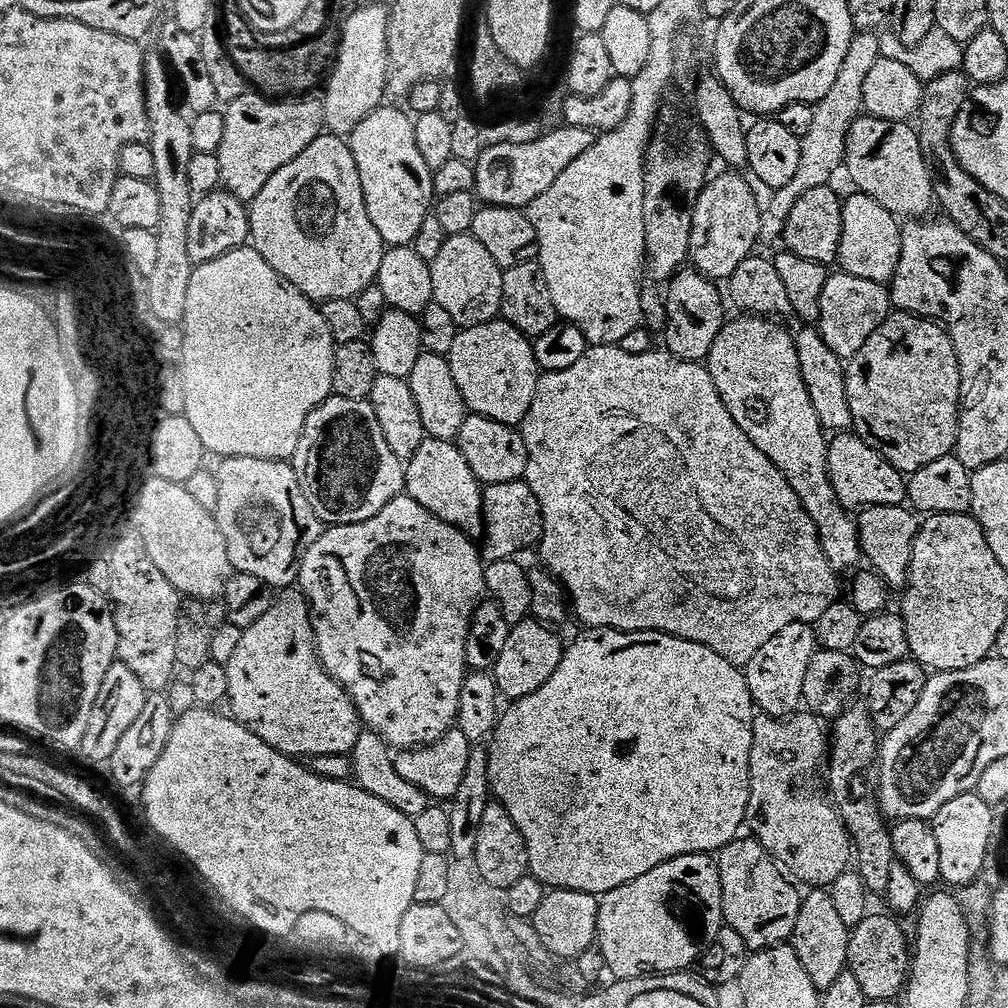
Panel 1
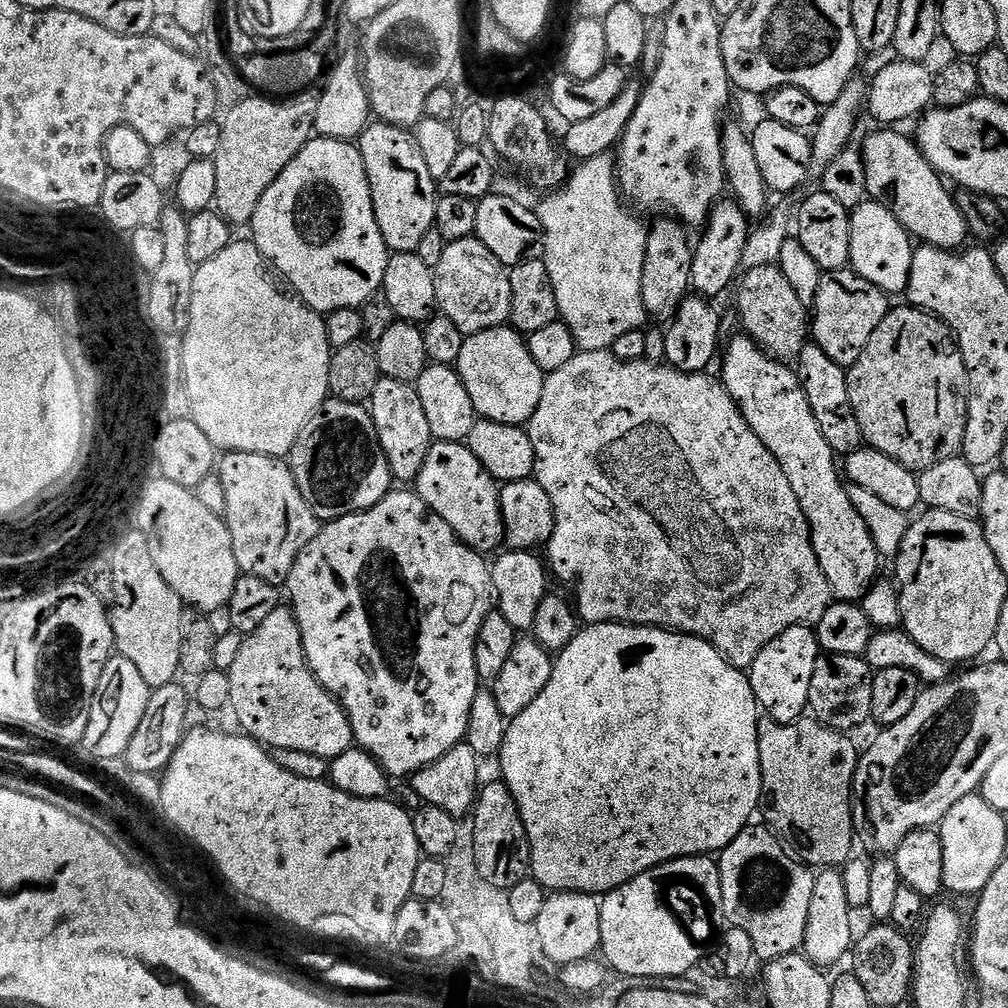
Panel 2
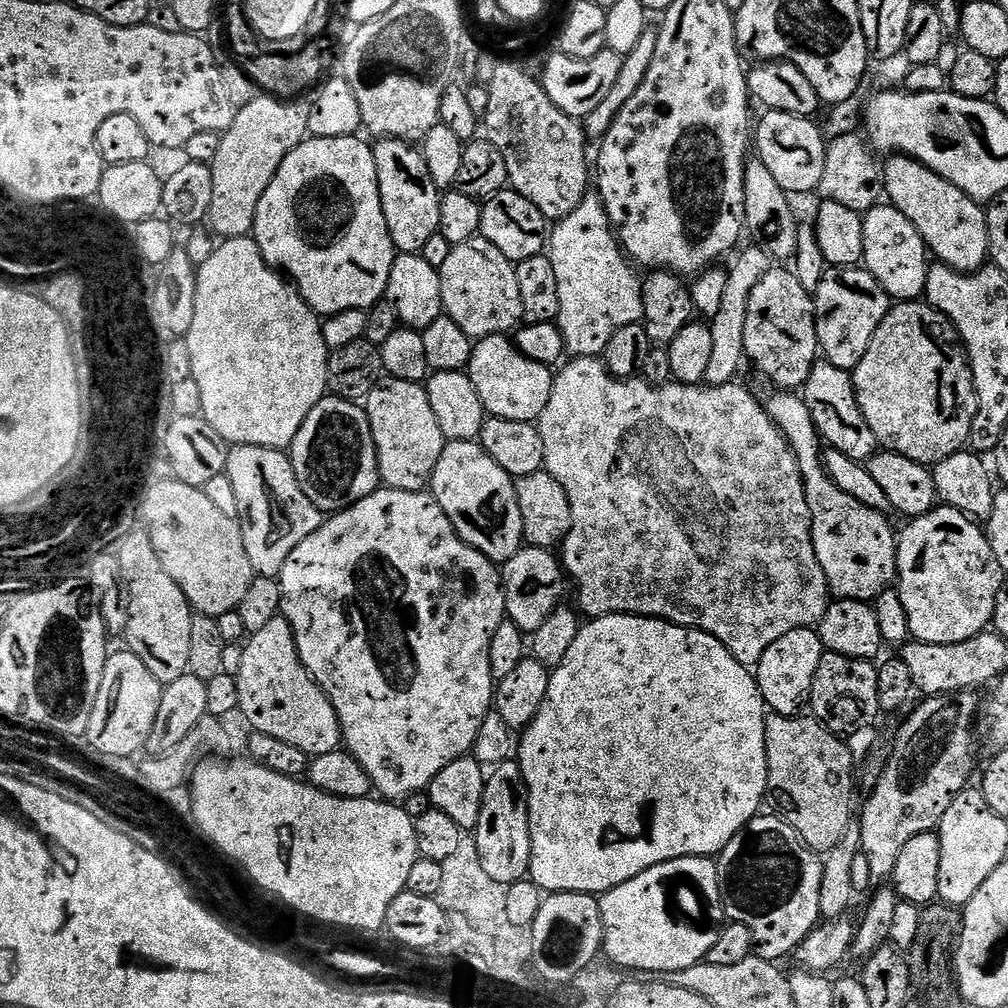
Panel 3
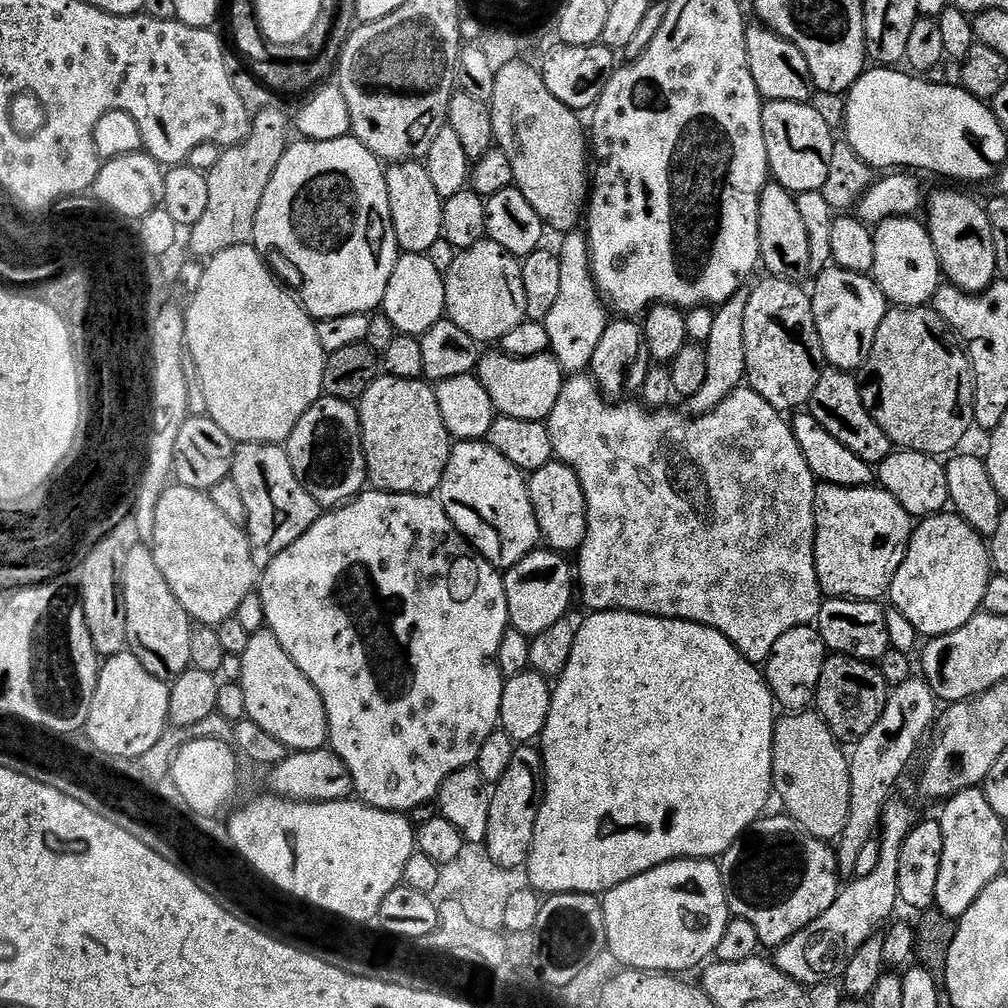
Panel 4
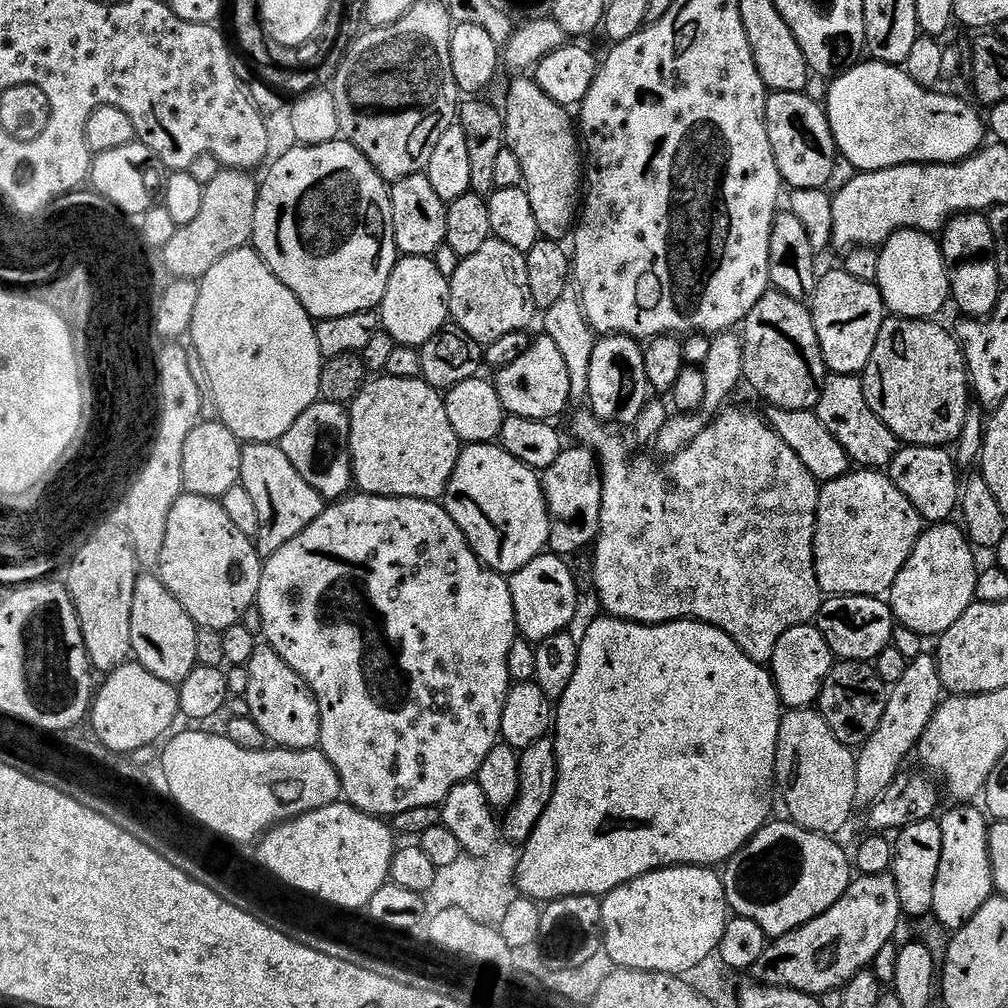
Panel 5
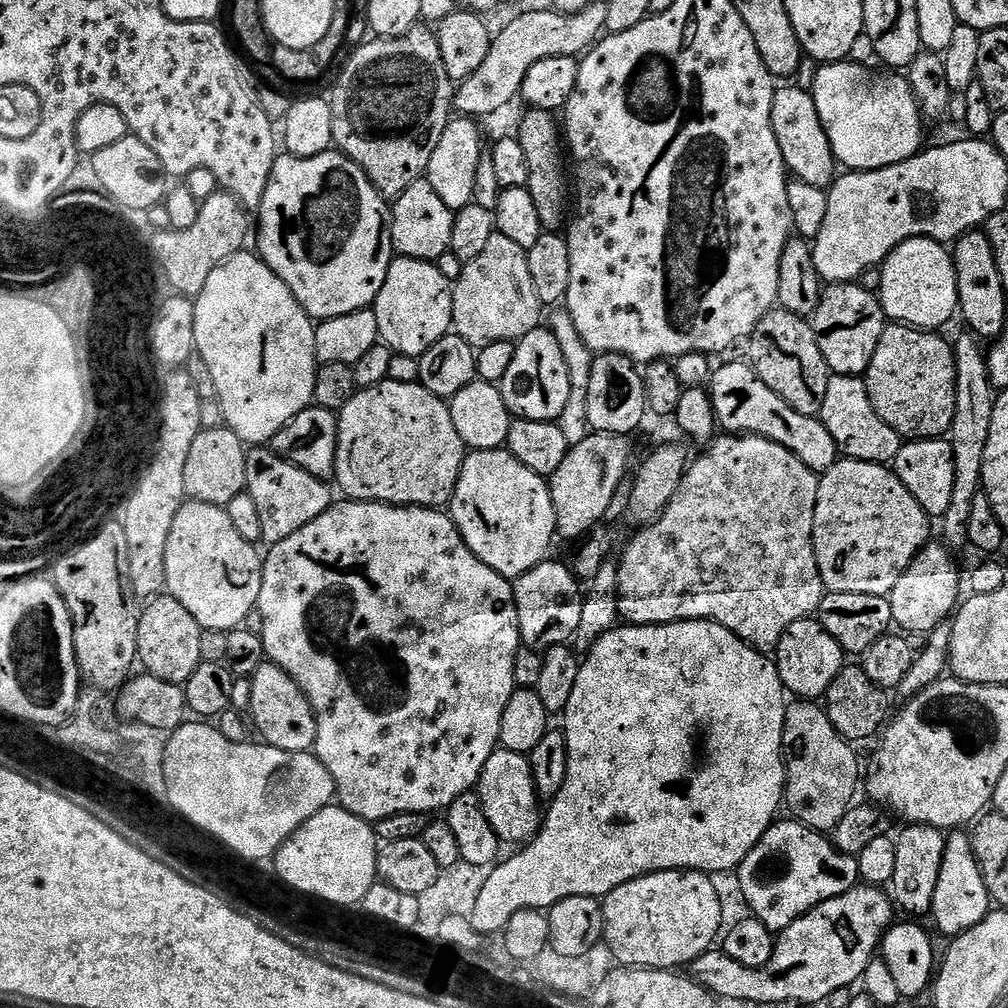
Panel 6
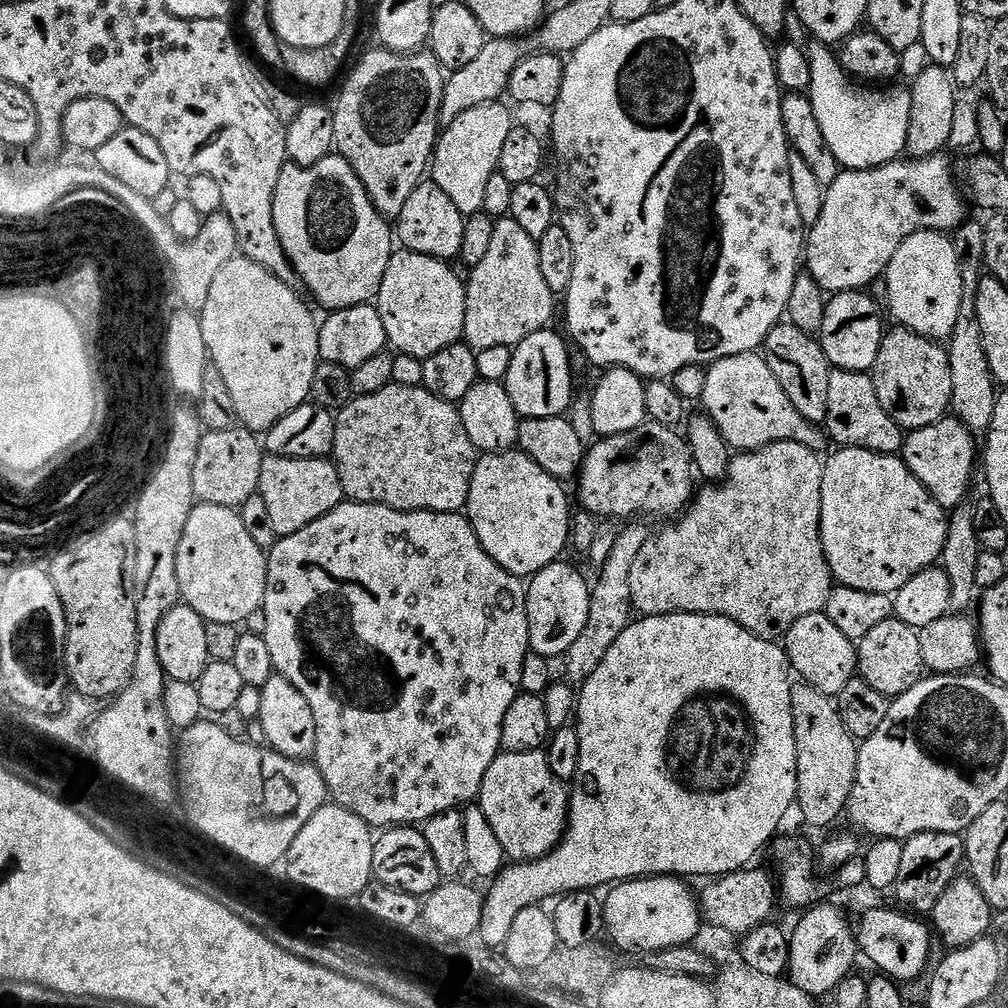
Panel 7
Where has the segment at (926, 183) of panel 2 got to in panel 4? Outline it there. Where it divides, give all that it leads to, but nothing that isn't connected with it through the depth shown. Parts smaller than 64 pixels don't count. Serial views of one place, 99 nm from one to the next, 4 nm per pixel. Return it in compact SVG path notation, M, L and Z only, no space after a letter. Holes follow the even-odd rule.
M936 192L933 196L931 193L927 197L927 212L926 227L929 234L932 235L943 279L954 287L973 294L985 292L991 284L996 283L998 273L996 271L996 255L994 254L994 230L990 226L987 207L983 203L979 204L978 201L971 200L962 192Z

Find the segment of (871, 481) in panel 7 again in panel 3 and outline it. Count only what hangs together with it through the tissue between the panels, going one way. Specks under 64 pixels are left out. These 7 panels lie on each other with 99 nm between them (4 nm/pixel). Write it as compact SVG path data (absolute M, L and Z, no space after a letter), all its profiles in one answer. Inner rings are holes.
M804 448L796 452L796 461L800 464L802 482L806 490L806 506L810 506L812 515L812 541L814 554L826 574L828 591L833 597L841 600L875 601L877 596L883 594L887 588L893 587L896 575L896 541L897 529L885 513L874 510L858 498L846 494L838 485L828 477L828 469L824 467L821 449Z

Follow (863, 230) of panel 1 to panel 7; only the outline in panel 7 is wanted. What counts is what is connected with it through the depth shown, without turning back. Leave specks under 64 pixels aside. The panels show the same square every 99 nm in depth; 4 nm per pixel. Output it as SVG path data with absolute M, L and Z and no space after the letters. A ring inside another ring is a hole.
M916 232L890 258L890 266L886 273L889 286L890 314L896 319L897 325L925 336L927 340L947 341L954 330L954 322L958 322L958 310L962 302L962 274L958 270L958 254L954 250L952 236L942 232Z

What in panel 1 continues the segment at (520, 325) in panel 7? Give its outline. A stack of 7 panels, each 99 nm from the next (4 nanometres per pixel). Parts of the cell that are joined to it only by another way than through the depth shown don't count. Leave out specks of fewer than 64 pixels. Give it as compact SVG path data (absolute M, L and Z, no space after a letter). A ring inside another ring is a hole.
M472 235L449 236L446 246L434 258L432 281L434 282L434 303L447 310L450 318L460 329L485 324L500 316L502 306L502 278L504 269L490 258L486 246L475 240Z

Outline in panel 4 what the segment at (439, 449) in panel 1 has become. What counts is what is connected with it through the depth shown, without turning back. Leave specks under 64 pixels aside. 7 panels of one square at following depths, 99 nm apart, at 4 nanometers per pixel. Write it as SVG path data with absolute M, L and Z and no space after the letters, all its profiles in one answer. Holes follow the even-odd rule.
M484 440L453 443L438 499L464 539L498 570L513 568L522 558L537 551L541 543L525 473Z

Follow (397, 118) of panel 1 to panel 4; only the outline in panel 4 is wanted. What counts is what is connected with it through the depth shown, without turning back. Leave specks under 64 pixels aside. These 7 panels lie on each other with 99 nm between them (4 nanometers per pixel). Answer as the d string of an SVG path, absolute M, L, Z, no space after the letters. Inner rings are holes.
M420 162L394 164L385 171L386 194L390 198L392 229L401 253L422 252L427 254L430 246L443 237L443 206L434 182L430 182L428 169Z

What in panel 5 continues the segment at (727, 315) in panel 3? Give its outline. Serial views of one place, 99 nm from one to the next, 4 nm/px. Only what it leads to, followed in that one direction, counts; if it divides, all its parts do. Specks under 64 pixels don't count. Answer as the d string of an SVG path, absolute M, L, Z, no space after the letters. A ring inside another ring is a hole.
M732 330L713 335L710 339L710 354L707 355L706 362L702 365L702 371L706 378L706 396L702 398L702 406L697 412L669 415L666 426L662 426L654 445L654 451L664 456L660 458L674 457L686 446L690 446L690 442L694 442L694 438L698 438L698 434L702 434L702 430L706 430L721 409L729 403L727 402L728 395L744 380L743 339Z

